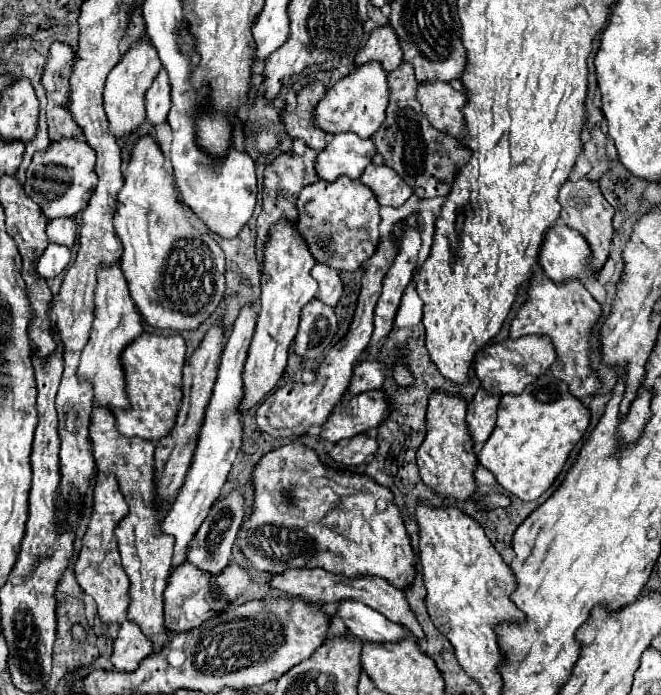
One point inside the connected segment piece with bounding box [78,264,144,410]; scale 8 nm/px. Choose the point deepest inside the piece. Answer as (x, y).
(117, 323)

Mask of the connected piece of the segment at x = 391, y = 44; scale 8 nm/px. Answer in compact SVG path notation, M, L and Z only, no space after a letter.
M386 24L386 26L378 26L372 30L366 46L360 48L360 52L356 54L354 64L360 66L370 60L378 60L378 62L382 62L384 70L390 72L402 64L402 60L404 60L402 54L404 52L402 52L398 34L394 32L394 28L390 28L390 24Z

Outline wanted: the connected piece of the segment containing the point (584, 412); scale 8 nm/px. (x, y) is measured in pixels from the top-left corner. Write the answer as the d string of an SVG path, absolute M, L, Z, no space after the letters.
M542 374L518 396L502 396L498 408L498 422L486 440L478 460L492 470L498 484L520 500L540 498L562 472L568 454L582 440L590 424L590 410L570 396L566 382Z

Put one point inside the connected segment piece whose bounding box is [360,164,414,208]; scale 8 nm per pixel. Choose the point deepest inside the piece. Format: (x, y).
(390, 189)

